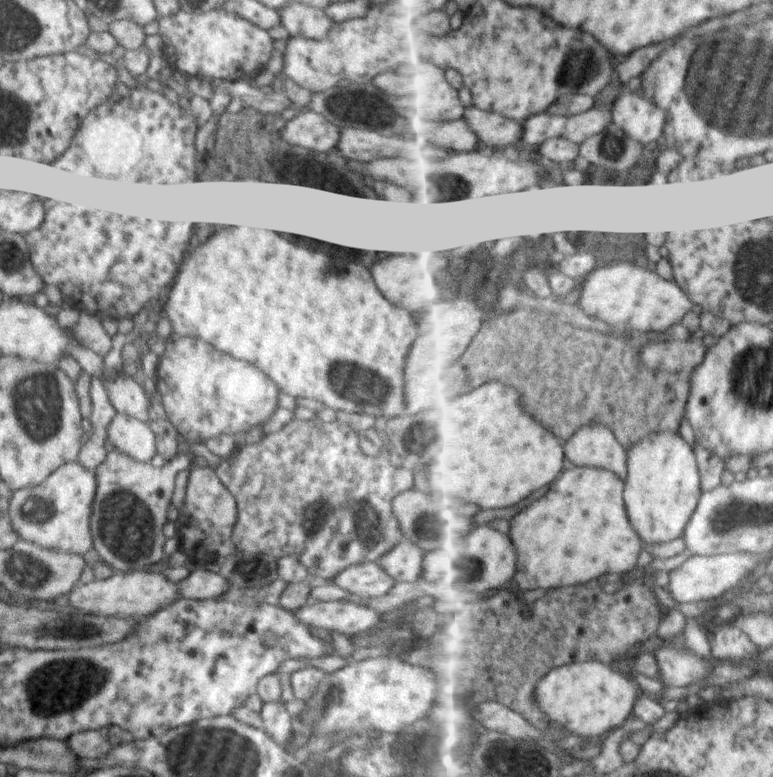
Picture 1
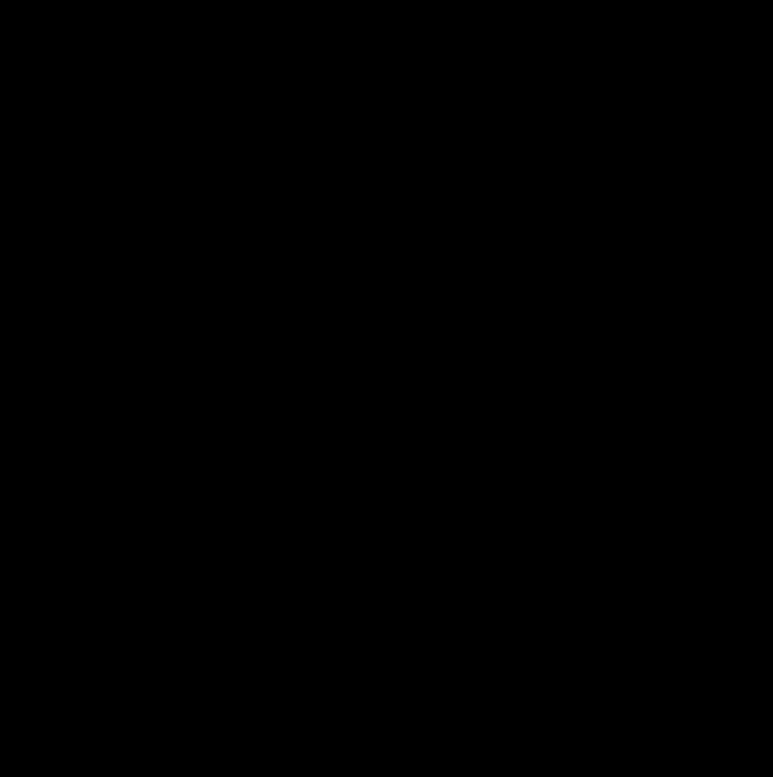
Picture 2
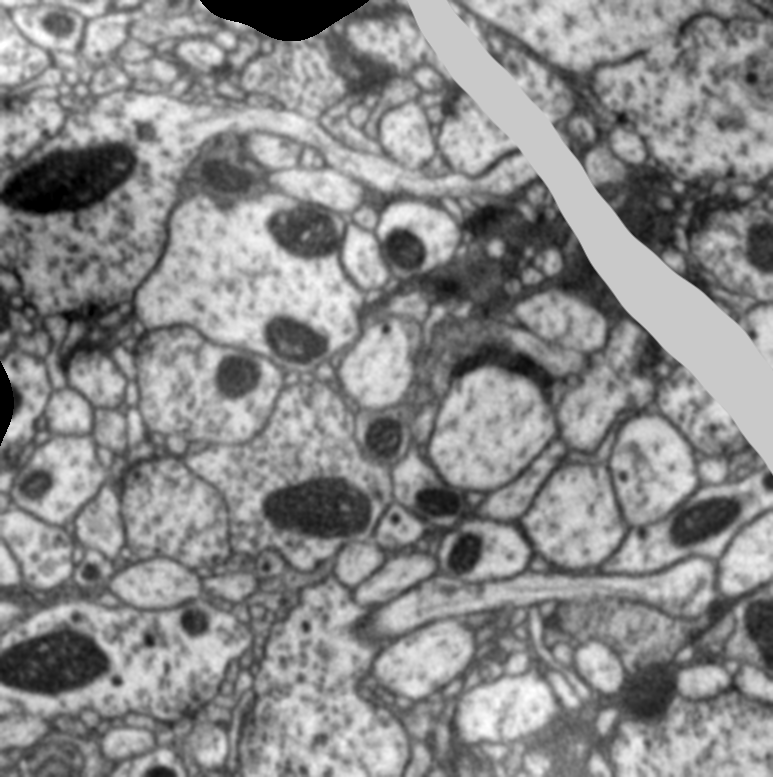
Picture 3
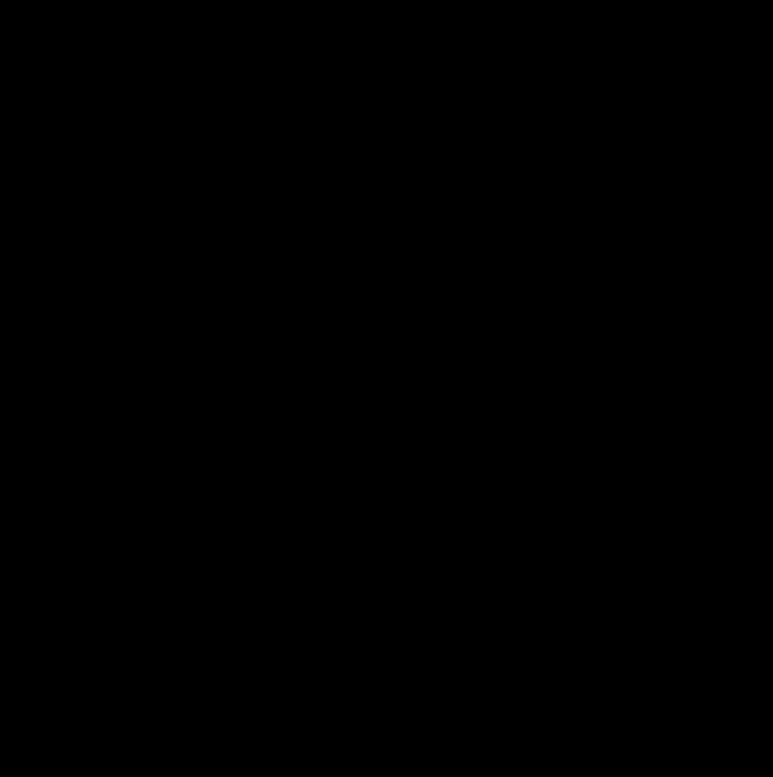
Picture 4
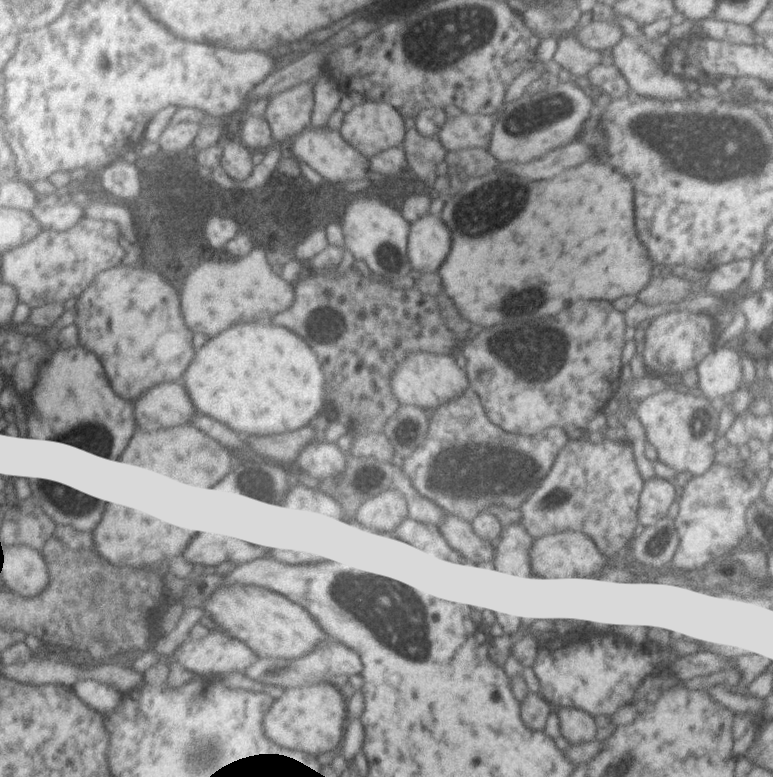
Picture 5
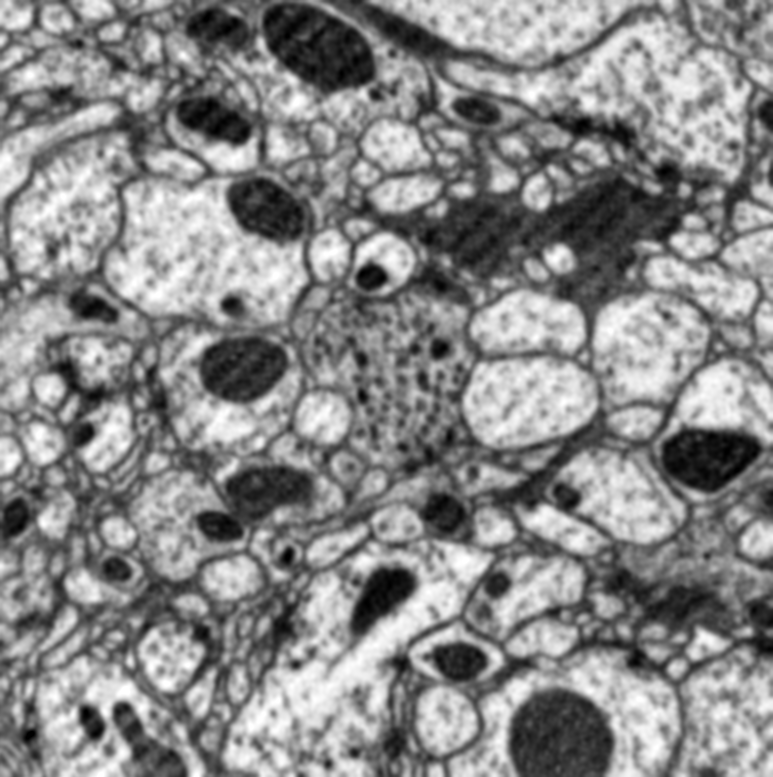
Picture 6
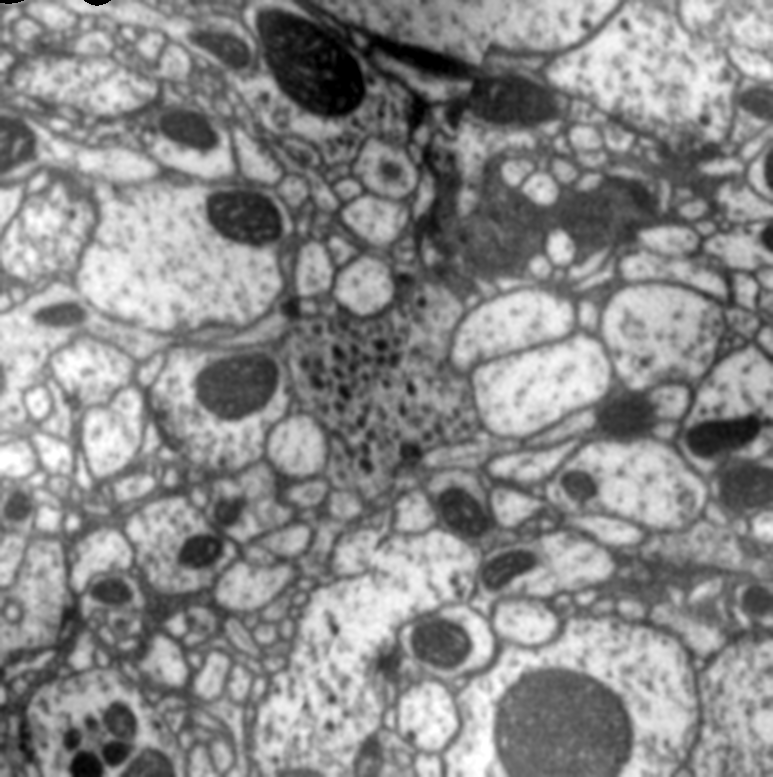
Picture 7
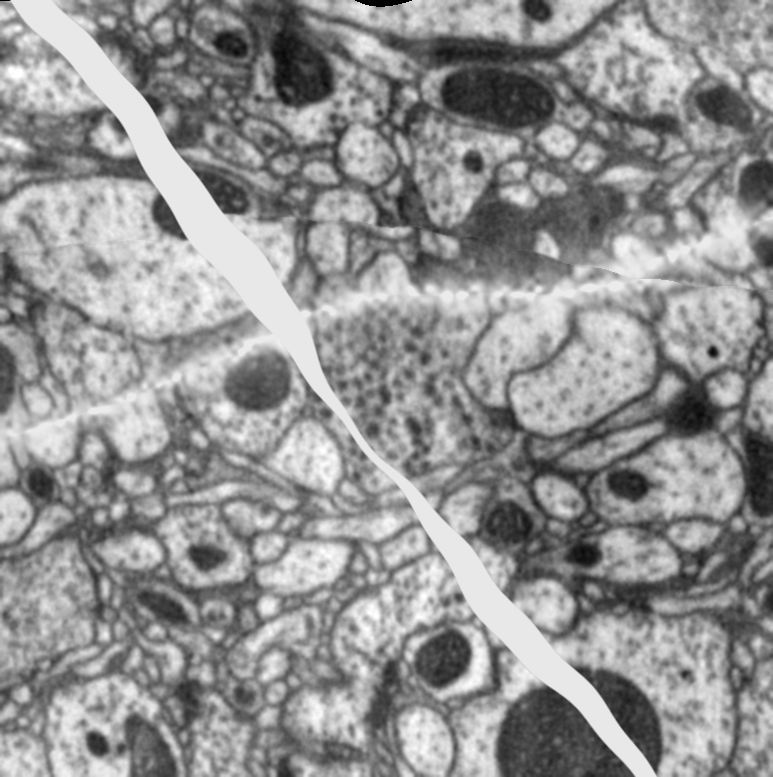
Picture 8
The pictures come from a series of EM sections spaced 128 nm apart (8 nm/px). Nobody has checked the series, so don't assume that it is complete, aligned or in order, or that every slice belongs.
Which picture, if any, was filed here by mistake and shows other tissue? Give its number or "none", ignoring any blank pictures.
none

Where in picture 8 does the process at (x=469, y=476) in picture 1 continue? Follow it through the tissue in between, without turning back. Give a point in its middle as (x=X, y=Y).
(x=612, y=361)

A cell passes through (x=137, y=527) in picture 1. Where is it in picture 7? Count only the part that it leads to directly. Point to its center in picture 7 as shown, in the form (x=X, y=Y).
(x=104, y=549)

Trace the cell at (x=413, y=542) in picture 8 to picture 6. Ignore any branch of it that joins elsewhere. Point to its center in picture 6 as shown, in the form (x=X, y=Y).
(x=321, y=553)

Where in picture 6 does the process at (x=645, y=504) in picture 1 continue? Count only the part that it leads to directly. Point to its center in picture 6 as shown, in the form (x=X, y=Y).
(x=726, y=420)

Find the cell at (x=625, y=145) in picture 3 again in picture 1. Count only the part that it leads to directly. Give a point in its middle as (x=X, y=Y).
(x=645, y=123)

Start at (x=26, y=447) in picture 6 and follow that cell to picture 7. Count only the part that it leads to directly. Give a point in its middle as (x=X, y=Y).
(x=57, y=456)

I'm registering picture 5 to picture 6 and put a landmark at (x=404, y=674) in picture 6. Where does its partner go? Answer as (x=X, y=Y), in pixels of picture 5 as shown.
(x=366, y=681)

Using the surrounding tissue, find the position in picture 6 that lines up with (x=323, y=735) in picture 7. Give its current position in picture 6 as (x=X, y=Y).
(x=320, y=746)

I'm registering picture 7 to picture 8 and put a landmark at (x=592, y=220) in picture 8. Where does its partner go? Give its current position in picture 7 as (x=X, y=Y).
(x=610, y=218)

